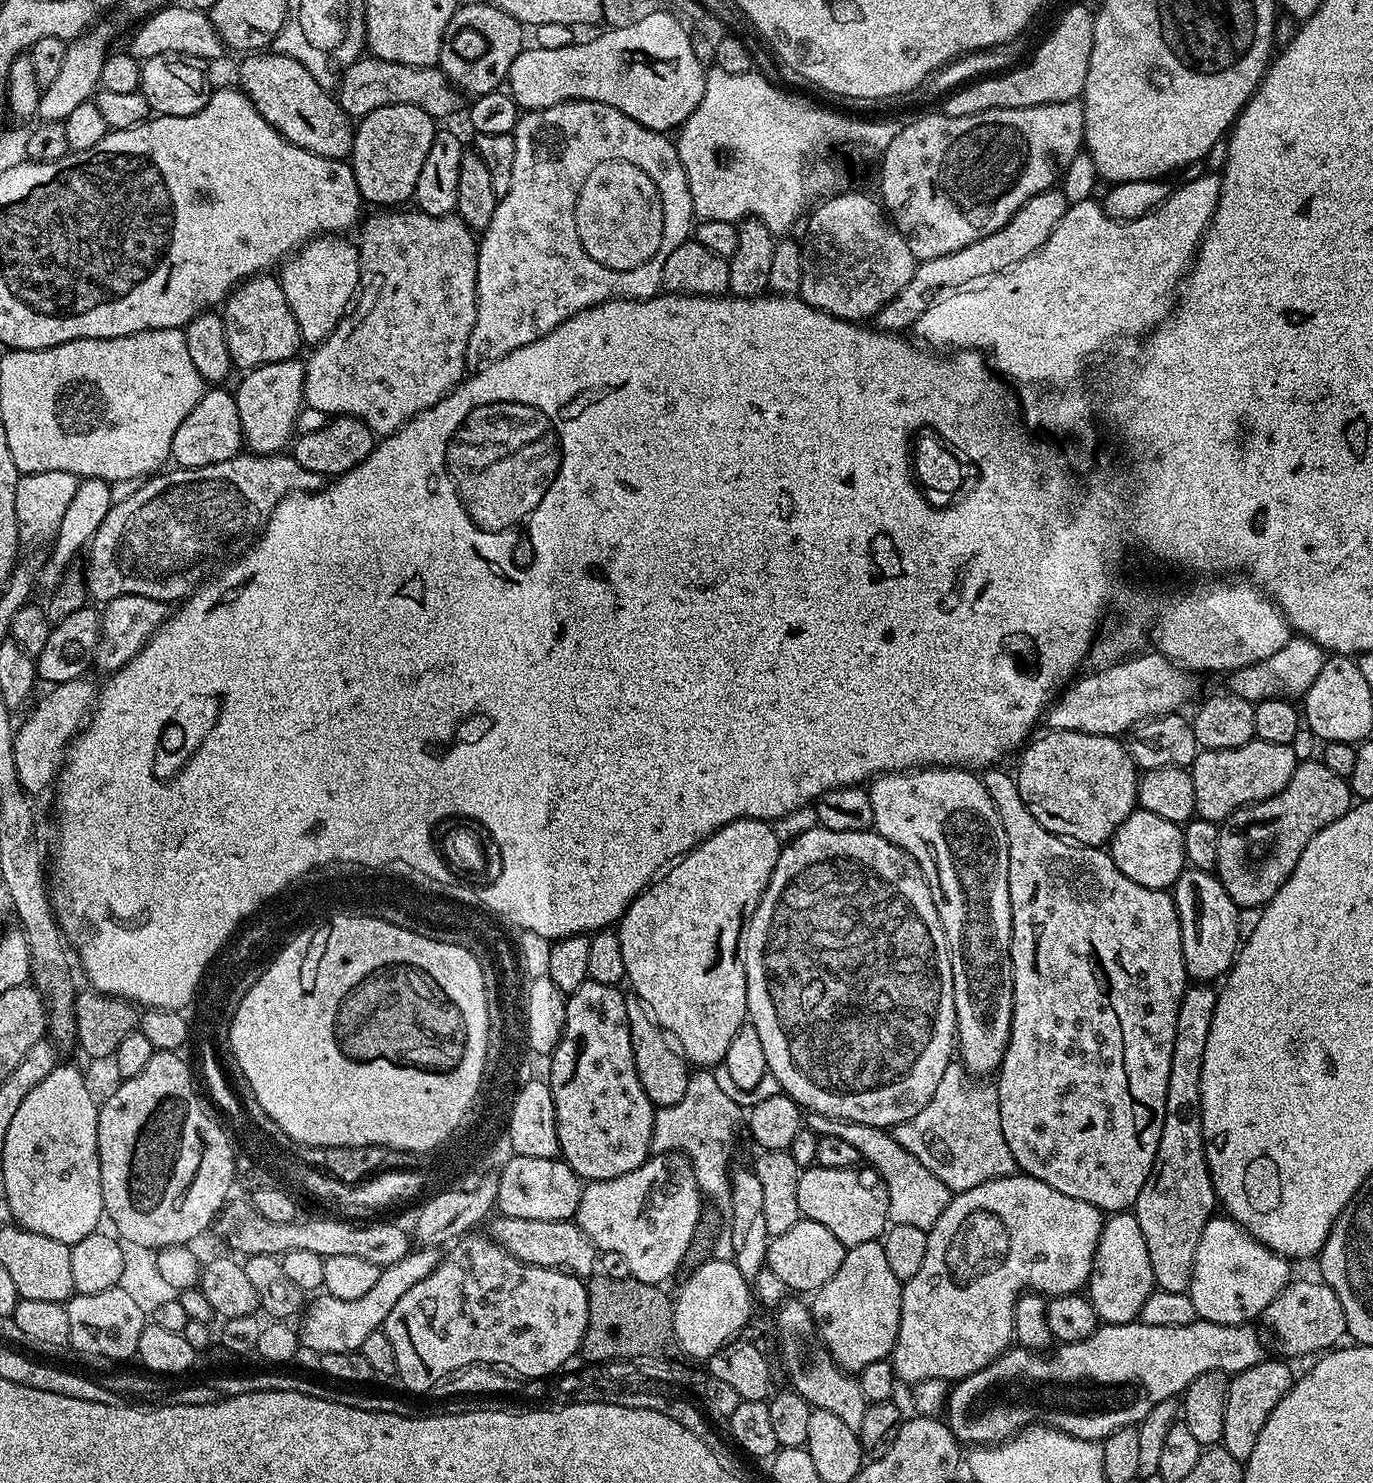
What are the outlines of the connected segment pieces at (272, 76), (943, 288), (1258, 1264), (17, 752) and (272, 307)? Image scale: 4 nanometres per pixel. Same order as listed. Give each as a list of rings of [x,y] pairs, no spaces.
[[[276,50],[248,54],[241,60],[238,87],[256,107],[257,117],[280,131],[281,141],[331,160],[351,157],[353,121],[340,108],[339,99],[323,88],[302,62]]]
[[[1059,187],[1049,188],[1042,194],[1030,198],[1030,202],[1023,204],[1002,226],[1002,230],[994,230],[994,234],[986,234],[986,238],[978,238],[978,242],[970,242],[970,246],[962,246],[962,250],[954,250],[954,254],[942,254],[942,258],[930,258],[917,263],[914,278],[910,283],[874,317],[877,329],[885,332],[903,333],[903,328],[911,329],[937,302],[951,298],[953,294],[962,294],[966,289],[979,285],[989,278],[1012,268],[1022,258],[1030,258],[1054,234],[1054,226],[1062,222],[1062,214],[1066,214],[1069,203],[1066,194]]]
[[[1216,1214],[1206,1222],[1202,1238],[1198,1238],[1198,1250],[1194,1250],[1192,1281],[1188,1287],[1188,1297],[1194,1302],[1197,1317],[1215,1324],[1246,1324],[1255,1321],[1274,1298],[1290,1282],[1293,1265],[1285,1257],[1272,1252],[1265,1244],[1259,1244],[1240,1224],[1228,1219],[1227,1215]]]
[[[80,677],[70,682],[57,684],[42,697],[22,726],[15,731],[13,756],[16,776],[27,793],[42,791],[55,781],[67,755],[68,745],[83,729],[98,695],[97,685]]]
[[[272,274],[253,276],[232,289],[222,305],[224,329],[226,330],[226,346],[230,350],[230,358],[237,369],[257,368],[270,362],[291,360],[302,348],[298,322],[294,322],[294,314],[290,310],[290,302],[286,302],[286,294],[282,294],[279,279]]]

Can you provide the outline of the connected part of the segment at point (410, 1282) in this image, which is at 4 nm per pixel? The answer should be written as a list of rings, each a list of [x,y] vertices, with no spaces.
[[[428,1247],[409,1251],[406,1258],[396,1262],[390,1267],[381,1269],[378,1276],[378,1281],[374,1282],[373,1287],[369,1293],[362,1294],[360,1298],[356,1299],[340,1299],[334,1298],[328,1293],[321,1293],[313,1297],[303,1309],[299,1317],[300,1324],[297,1325],[297,1336],[300,1340],[301,1347],[307,1351],[310,1350],[313,1354],[320,1355],[322,1353],[348,1353],[359,1351],[362,1342],[366,1340],[367,1335],[377,1331],[383,1327],[386,1318],[389,1316],[390,1311],[394,1310],[395,1303],[410,1290],[411,1286],[416,1286],[422,1279],[428,1277],[440,1265],[443,1260],[444,1252],[441,1247]]]

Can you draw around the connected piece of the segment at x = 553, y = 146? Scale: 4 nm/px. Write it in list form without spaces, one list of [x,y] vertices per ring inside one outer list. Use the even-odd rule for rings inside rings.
[[[567,100],[542,110],[525,111],[516,123],[514,135],[514,178],[510,178],[510,190],[497,199],[494,218],[490,218],[490,226],[484,228],[476,250],[476,317],[468,343],[468,360],[477,360],[480,366],[501,360],[506,354],[550,334],[550,330],[574,314],[596,304],[619,299],[646,300],[657,295],[661,291],[660,279],[666,258],[670,258],[670,254],[674,254],[674,250],[689,239],[694,228],[690,186],[675,143],[665,133],[650,130],[634,118],[622,114],[622,110],[614,110],[614,106],[606,106],[602,102]],[[602,164],[628,164],[636,168],[650,180],[654,192],[660,192],[666,206],[668,218],[662,250],[646,268],[632,274],[608,272],[598,266],[582,246],[578,220],[572,222],[572,210],[576,210],[578,196],[584,194],[590,176]]]

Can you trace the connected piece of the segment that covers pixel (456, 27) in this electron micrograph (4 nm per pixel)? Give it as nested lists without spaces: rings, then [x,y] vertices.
[[[490,2],[461,3],[446,26],[438,67],[457,89],[472,92],[473,97],[497,91],[507,81],[514,58],[526,47],[524,32],[525,25]]]

